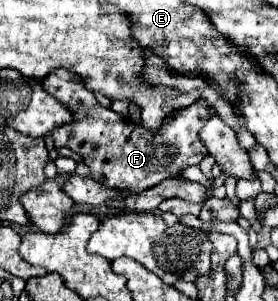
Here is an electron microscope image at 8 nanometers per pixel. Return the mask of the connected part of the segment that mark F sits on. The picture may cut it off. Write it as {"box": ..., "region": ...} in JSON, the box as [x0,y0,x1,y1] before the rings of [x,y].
{"box":[42,70,214,192],"region":[[[52,70],[52,74],[44,78],[42,88],[72,112],[72,122],[52,130],[54,144],[78,152],[84,158],[84,164],[90,168],[90,176],[96,182],[102,182],[102,186],[142,192],[160,184],[164,178],[176,178],[178,172],[188,164],[200,164],[208,152],[198,140],[198,130],[214,112],[206,100],[198,100],[184,110],[172,112],[164,120],[162,128],[152,132],[134,124],[132,120],[126,120],[112,108],[102,106],[72,70]]]}

